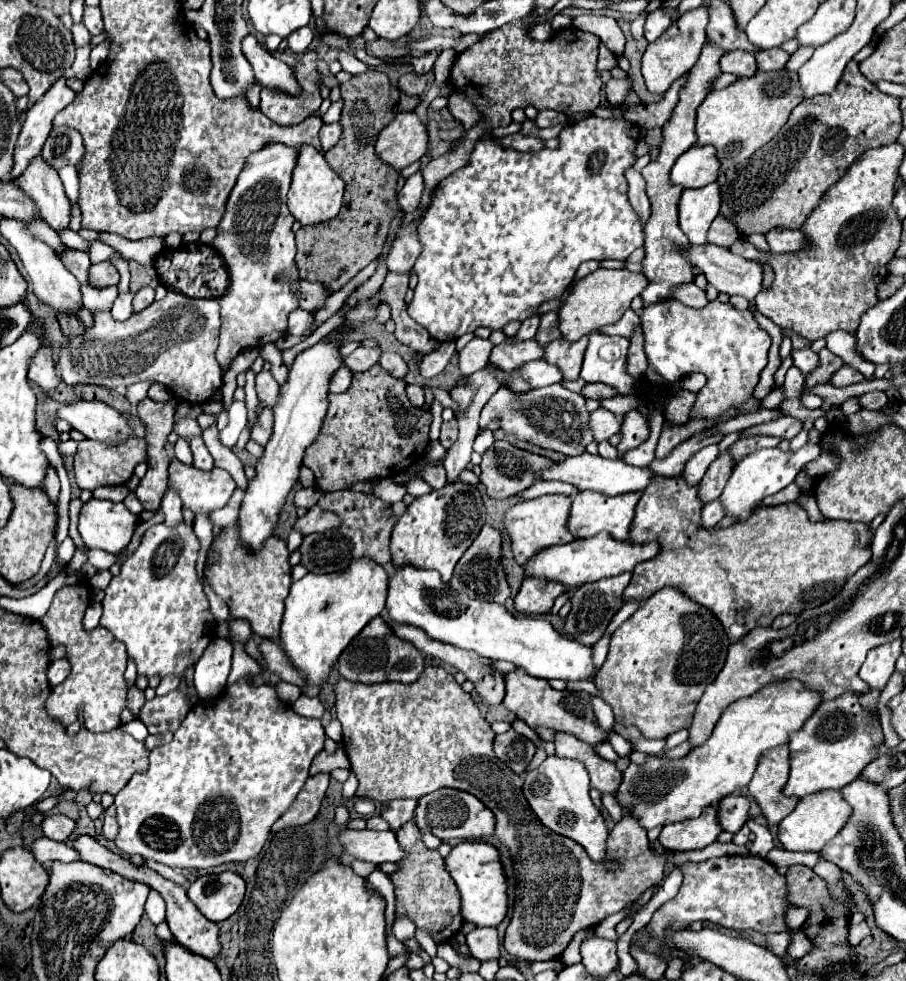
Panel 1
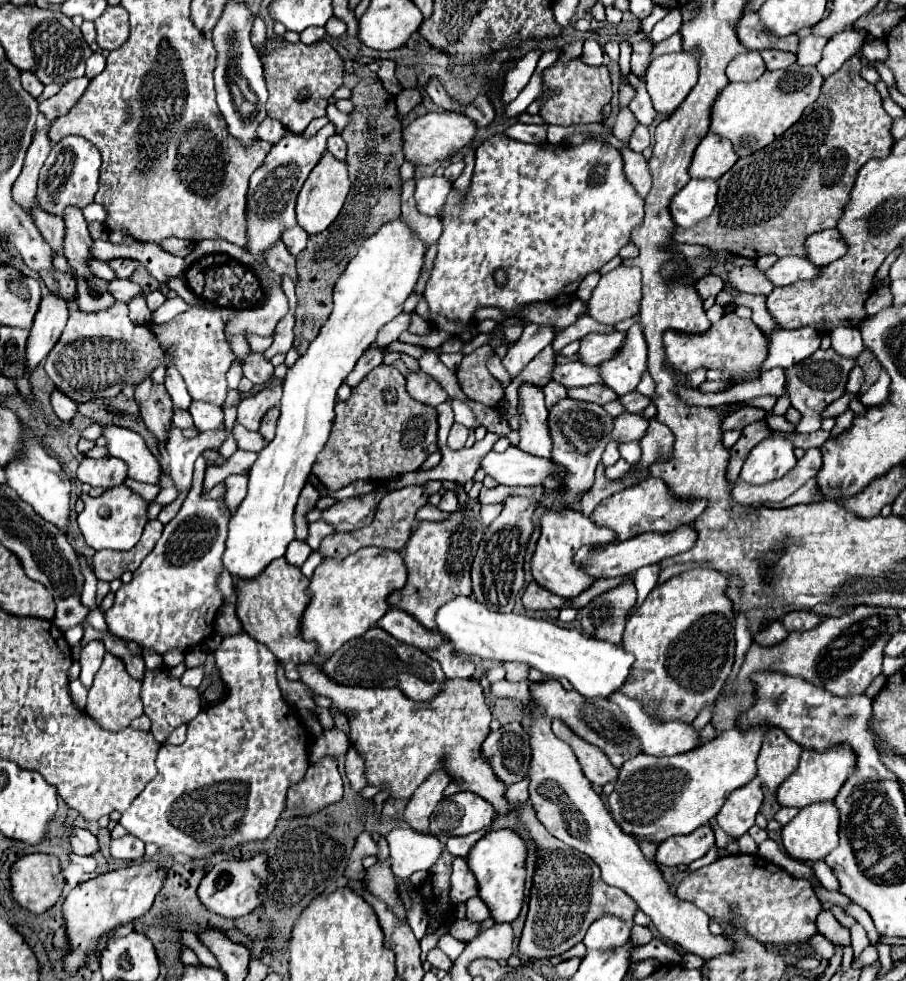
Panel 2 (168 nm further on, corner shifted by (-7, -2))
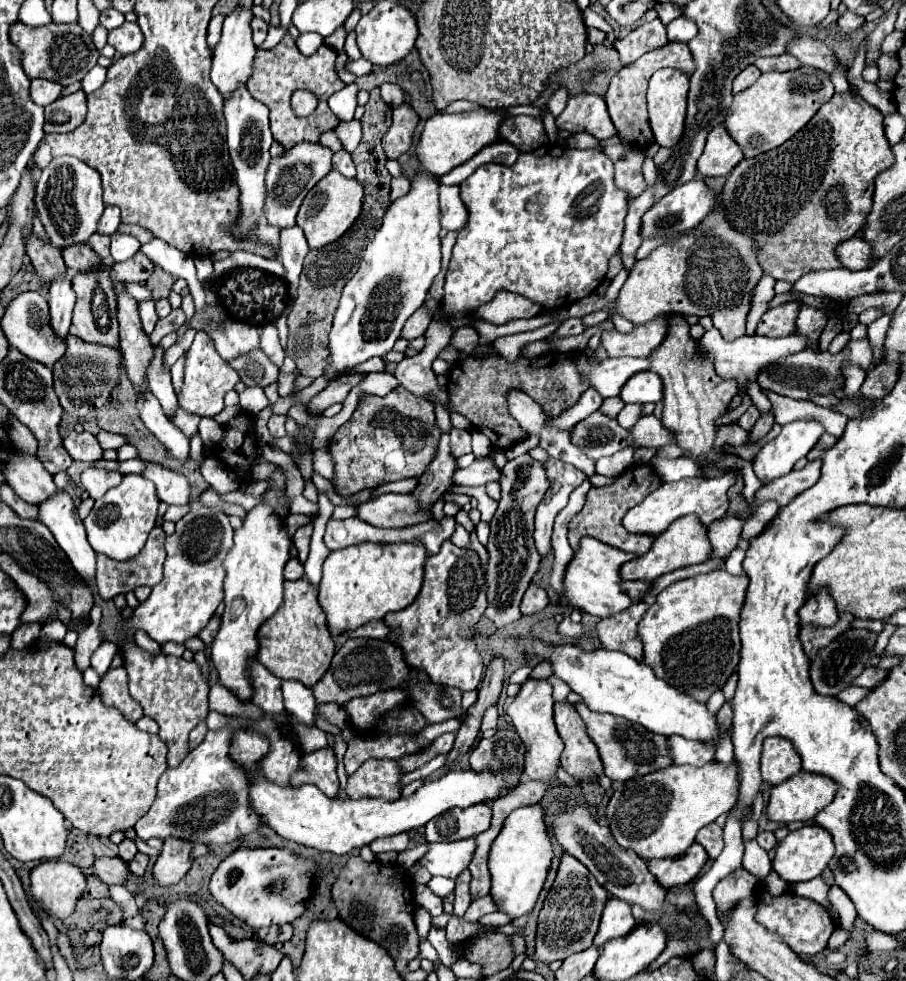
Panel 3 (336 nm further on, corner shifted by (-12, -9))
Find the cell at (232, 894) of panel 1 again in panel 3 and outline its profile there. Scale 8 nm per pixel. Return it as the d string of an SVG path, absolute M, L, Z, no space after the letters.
M238 847L214 871L210 891L214 899L232 911L250 927L270 927L298 919L312 891L310 871L316 869L312 859L294 855L282 847Z

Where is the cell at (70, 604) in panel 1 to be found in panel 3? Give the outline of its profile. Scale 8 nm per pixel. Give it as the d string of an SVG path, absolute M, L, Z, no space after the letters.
M122 667L108 671L102 679L100 679L100 695L104 705L116 707L122 711L122 715L130 721L136 723L144 713L142 707L130 697L128 693L128 677L126 671Z

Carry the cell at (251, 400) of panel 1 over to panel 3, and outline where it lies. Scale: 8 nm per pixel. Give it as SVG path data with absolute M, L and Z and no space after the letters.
M152 239L152 241L144 243L144 245L140 247L140 251L142 251L144 255L150 255L152 261L154 261L156 265L160 265L166 273L170 273L170 275L174 275L174 277L186 279L188 289L190 289L190 293L192 293L192 297L194 297L196 311L202 311L202 309L204 309L204 305L206 305L206 293L204 293L200 281L198 281L198 277L196 277L194 261L192 261L190 255L186 255L186 253L170 247L168 243L164 243L164 241L160 241L160 239Z

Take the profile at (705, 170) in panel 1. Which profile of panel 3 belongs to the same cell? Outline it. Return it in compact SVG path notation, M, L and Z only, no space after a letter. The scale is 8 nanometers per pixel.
M716 125L706 139L704 153L698 159L698 171L704 177L728 175L744 159L738 143L728 135L724 125Z

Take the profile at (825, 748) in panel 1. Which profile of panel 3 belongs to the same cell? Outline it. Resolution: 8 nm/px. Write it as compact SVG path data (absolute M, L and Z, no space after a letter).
M800 771L772 787L766 817L776 823L814 819L832 801L836 789L838 785L824 775Z

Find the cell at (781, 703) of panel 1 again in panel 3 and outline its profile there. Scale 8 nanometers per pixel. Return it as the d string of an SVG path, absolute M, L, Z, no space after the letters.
M712 761L704 767L672 765L656 773L622 783L610 797L606 807L608 827L616 843L632 849L640 859L680 857L692 843L696 833L712 823L718 815L728 813L738 797L736 763L722 765Z

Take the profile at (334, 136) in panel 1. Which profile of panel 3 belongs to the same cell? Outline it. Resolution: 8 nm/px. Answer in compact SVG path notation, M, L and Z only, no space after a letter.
M342 149L342 151L338 151L338 153L334 153L334 169L336 171L340 171L344 177L348 177L348 179L352 179L354 175L356 175L356 169L354 169L354 161L352 161L352 157L350 157L350 153L346 151L346 149Z

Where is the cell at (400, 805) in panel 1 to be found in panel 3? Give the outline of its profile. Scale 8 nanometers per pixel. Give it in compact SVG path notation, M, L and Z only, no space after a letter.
M498 703L486 709L480 727L479 740L483 738L483 731L486 731L486 729L496 729L496 723L498 723Z

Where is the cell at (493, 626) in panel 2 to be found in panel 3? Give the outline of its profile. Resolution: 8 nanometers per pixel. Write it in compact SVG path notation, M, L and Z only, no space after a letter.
M522 639L520 645L546 655L546 659L550 659L554 665L554 675L568 683L570 689L578 693L592 711L624 717L658 735L680 735L684 739L702 741L714 749L718 749L720 739L726 733L726 729L718 727L716 715L708 713L706 703L692 699L688 693L680 693L664 679L658 679L646 663L638 663L626 653L608 651L604 647L584 653L574 645L558 645L550 649L540 639Z

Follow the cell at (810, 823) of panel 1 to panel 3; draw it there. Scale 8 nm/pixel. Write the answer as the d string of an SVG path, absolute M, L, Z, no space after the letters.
M812 825L812 827L802 827L792 833L788 833L780 845L776 847L776 855L772 859L772 869L784 879L786 883L800 883L800 881L810 881L818 877L824 867L828 865L830 857L834 855L834 845L832 845L832 835L826 833L826 829Z

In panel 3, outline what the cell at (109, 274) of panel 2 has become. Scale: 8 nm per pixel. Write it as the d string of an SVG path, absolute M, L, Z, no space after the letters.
M125 283L124 287L126 289L126 292L134 297L137 302L141 302L143 300L152 299L152 294L149 290L142 287L138 283Z

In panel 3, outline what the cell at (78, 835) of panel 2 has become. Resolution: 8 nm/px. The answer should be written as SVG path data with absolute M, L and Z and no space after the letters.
M104 857L96 859L94 873L106 883L106 885L124 885L128 879L128 865L120 857Z

